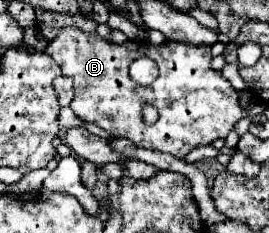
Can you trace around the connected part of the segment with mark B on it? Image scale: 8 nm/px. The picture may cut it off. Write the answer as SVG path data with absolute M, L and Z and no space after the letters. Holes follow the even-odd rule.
M65 27L47 45L45 53L59 63L65 77L75 79L73 113L117 137L133 141L139 148L171 153L173 157L183 159L195 147L227 137L233 125L247 115L239 105L237 91L221 73L209 67L213 59L211 47L193 47L177 41L165 41L157 47L141 41L113 45L97 33ZM143 55L155 59L159 65L159 77L147 87L137 85L129 77L129 65ZM145 103L157 109L158 119L153 125L143 121Z

